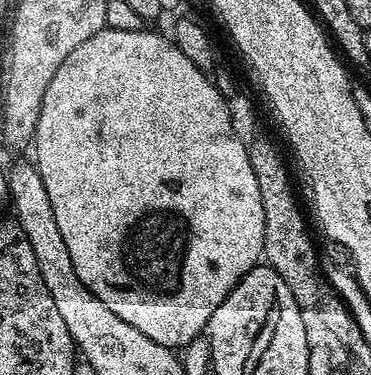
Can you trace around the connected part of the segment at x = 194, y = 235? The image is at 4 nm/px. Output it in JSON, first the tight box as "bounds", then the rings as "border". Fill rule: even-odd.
{"bounds":[32,29,264,349],"border":[[[103,29],[88,37],[88,41],[76,45],[76,49],[64,57],[64,65],[52,73],[52,81],[48,81],[48,89],[44,89],[40,117],[36,121],[32,140],[32,159],[40,173],[40,181],[44,181],[44,193],[48,193],[48,201],[52,201],[52,217],[56,217],[56,226],[60,229],[60,237],[64,237],[64,245],[68,245],[72,269],[76,269],[76,277],[80,277],[86,288],[100,297],[100,301],[104,301],[116,317],[128,321],[132,329],[140,329],[144,337],[152,337],[156,345],[171,349],[189,347],[204,325],[208,325],[208,317],[220,309],[228,293],[232,293],[234,286],[253,267],[259,266],[263,258],[264,205],[260,201],[260,185],[256,182],[256,173],[252,173],[247,144],[244,139],[242,143],[233,122],[228,99],[217,91],[213,78],[192,65],[192,61],[188,61],[188,57],[184,57],[184,53],[180,53],[178,46],[167,36],[165,39],[149,29]]]}

